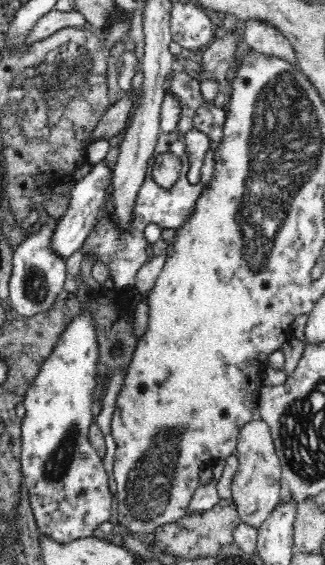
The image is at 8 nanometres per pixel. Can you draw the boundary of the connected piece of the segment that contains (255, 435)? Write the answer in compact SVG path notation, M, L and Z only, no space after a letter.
M257 417L249 420L247 424L243 424L238 436L236 453L238 468L230 486L232 497L236 502L237 510L239 510L241 521L258 530L259 526L269 518L270 512L282 502L285 493L282 482L282 466L276 455L270 426L263 419Z

